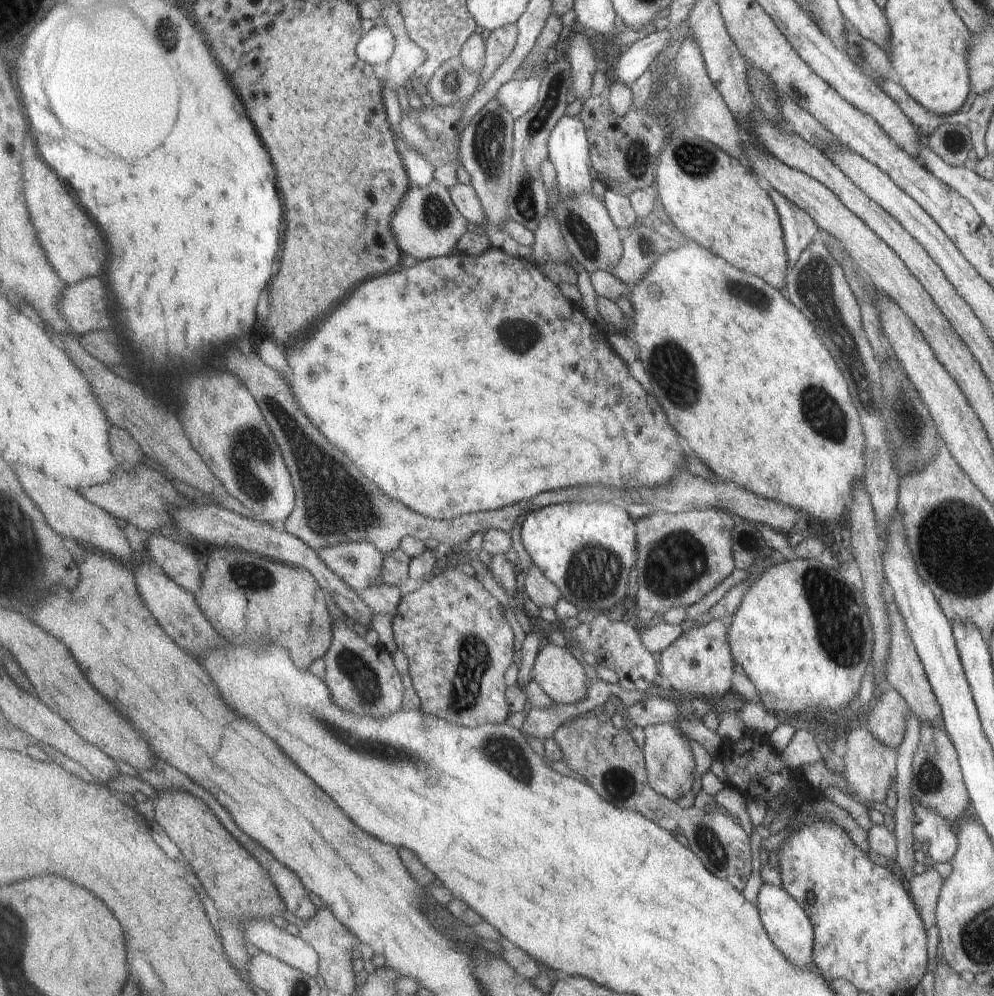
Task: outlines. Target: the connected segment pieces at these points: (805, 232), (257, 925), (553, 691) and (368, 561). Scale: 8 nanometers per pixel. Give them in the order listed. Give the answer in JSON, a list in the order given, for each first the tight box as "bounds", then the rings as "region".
[{"bounds":[759,180,818,267],"region":[[[759,180],[761,188],[768,193],[780,215],[784,233],[785,252],[788,252],[788,265],[792,267],[803,254],[808,244],[816,239],[818,227],[815,221],[796,204],[775,192],[767,181]]]},{"bounds":[245,918,320,978],"region":[[[254,918],[245,928],[246,939],[293,968],[315,978],[320,974],[319,953],[300,936],[293,936],[286,929],[275,926],[272,921]]]},{"bounds":[533,642,589,705],"region":[[[549,642],[539,649],[533,672],[535,681],[555,703],[572,705],[588,695],[589,668],[571,651]]]},{"bounds":[317,541,385,594],"region":[[[369,541],[323,547],[317,554],[341,580],[360,594],[381,581],[385,554]]]}]

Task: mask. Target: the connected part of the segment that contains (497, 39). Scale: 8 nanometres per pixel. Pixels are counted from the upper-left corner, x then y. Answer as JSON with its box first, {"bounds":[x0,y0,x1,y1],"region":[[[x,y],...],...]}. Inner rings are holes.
{"bounds":[478,24,520,90],"region":[[[510,24],[493,31],[486,39],[486,65],[480,76],[478,90],[495,76],[495,73],[505,64],[505,61],[513,54],[520,36],[520,28],[517,24]]]}

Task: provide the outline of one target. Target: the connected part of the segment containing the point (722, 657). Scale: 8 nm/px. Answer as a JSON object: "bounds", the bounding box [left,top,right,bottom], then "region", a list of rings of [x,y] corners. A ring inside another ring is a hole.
{"bounds":[660,620,736,697],"region":[[[712,620],[701,628],[689,629],[661,654],[660,672],[672,694],[686,697],[718,696],[727,694],[735,674],[736,660],[732,655],[729,634],[724,621]]]}

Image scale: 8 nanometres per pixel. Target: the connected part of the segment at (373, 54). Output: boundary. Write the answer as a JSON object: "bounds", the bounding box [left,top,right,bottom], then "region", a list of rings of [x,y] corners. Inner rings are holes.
{"bounds":[356,26,396,66],"region":[[[374,26],[364,35],[356,51],[369,64],[387,66],[396,49],[396,38],[389,26]]]}

